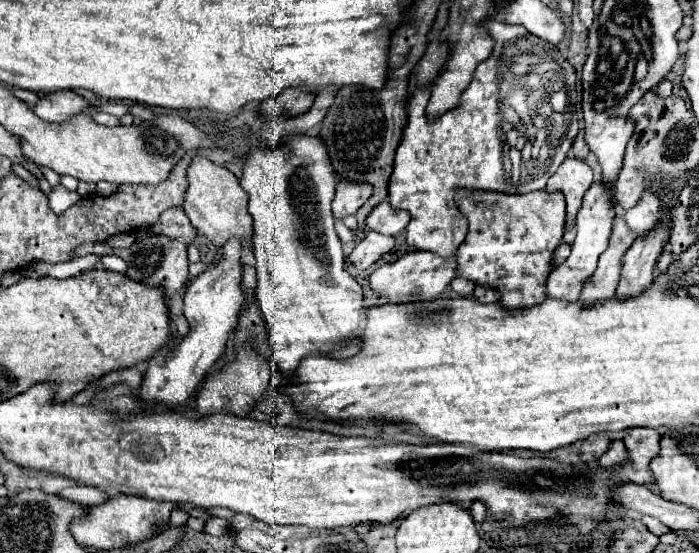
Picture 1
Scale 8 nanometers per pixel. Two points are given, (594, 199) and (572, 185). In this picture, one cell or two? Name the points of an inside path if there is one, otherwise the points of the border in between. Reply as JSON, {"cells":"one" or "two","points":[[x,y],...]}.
{"cells":"two","points":[[572,245],[576,238],[576,217],[578,211],[581,209],[583,196],[587,193],[587,190],[589,190],[589,188],[594,183]]}

